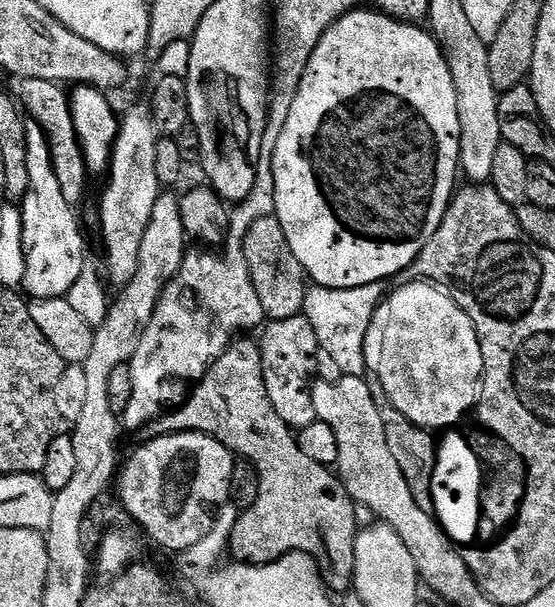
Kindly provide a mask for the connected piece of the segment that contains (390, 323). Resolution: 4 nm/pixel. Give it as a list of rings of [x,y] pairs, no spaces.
[[[420,279],[407,283],[374,313],[366,335],[366,367],[380,376],[388,398],[399,412],[404,410],[409,417],[425,424],[444,424],[445,419],[457,417],[465,409],[468,385],[481,373],[478,335],[467,313],[444,290]]]

